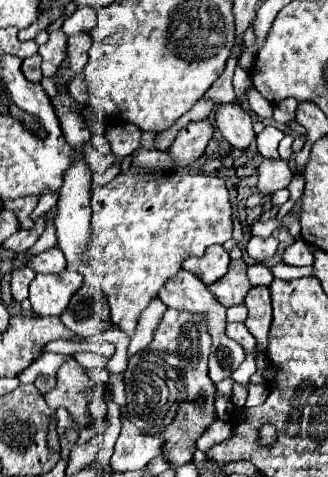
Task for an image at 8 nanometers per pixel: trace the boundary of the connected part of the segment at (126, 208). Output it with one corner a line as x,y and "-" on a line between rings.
145,167
121,171
113,181
99,187
91,195
91,241
87,245
85,263
77,267
83,283
101,289
111,305
111,321
129,337
137,327
139,313
157,297
161,285
181,269
181,261
189,255
201,255
209,245
231,239
231,203
225,181
205,173
165,173

